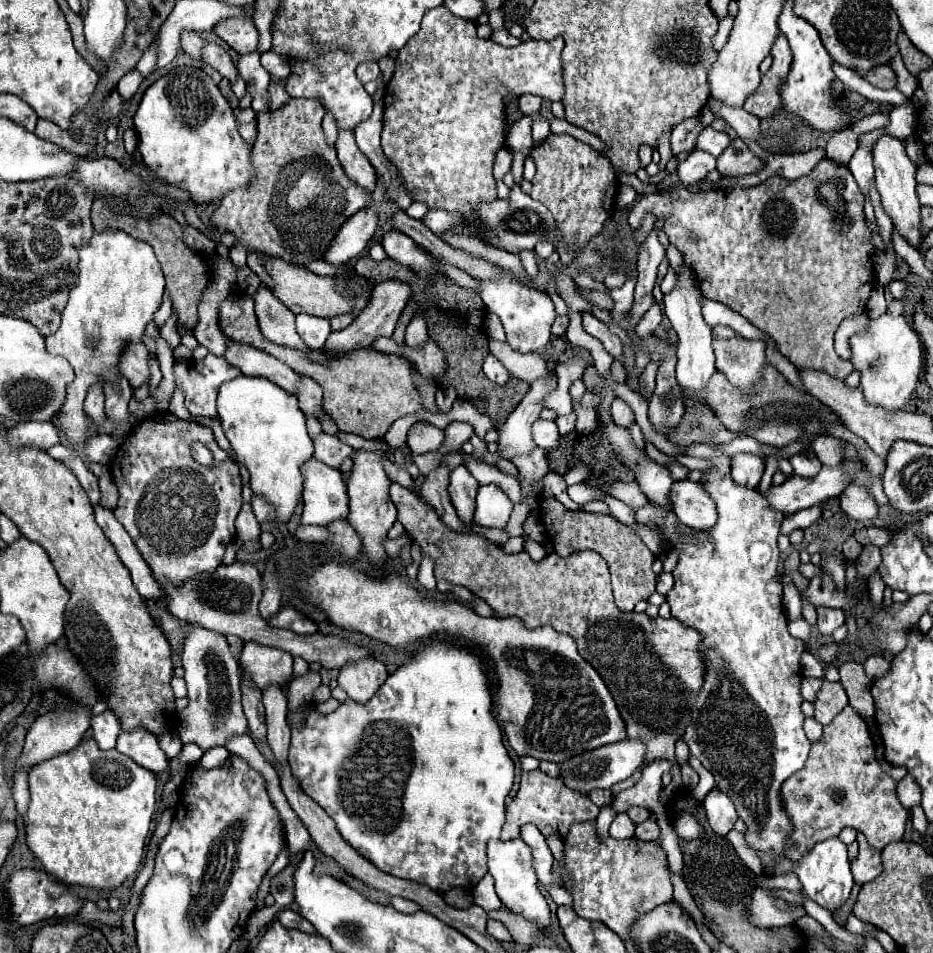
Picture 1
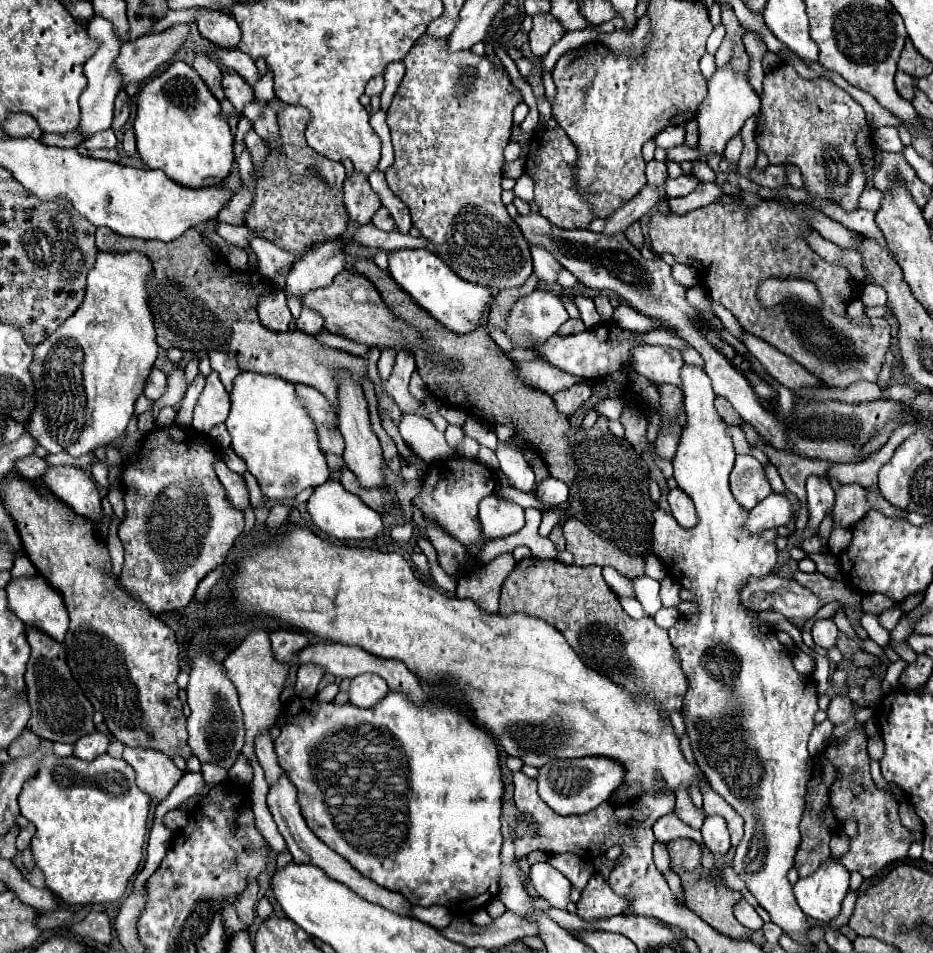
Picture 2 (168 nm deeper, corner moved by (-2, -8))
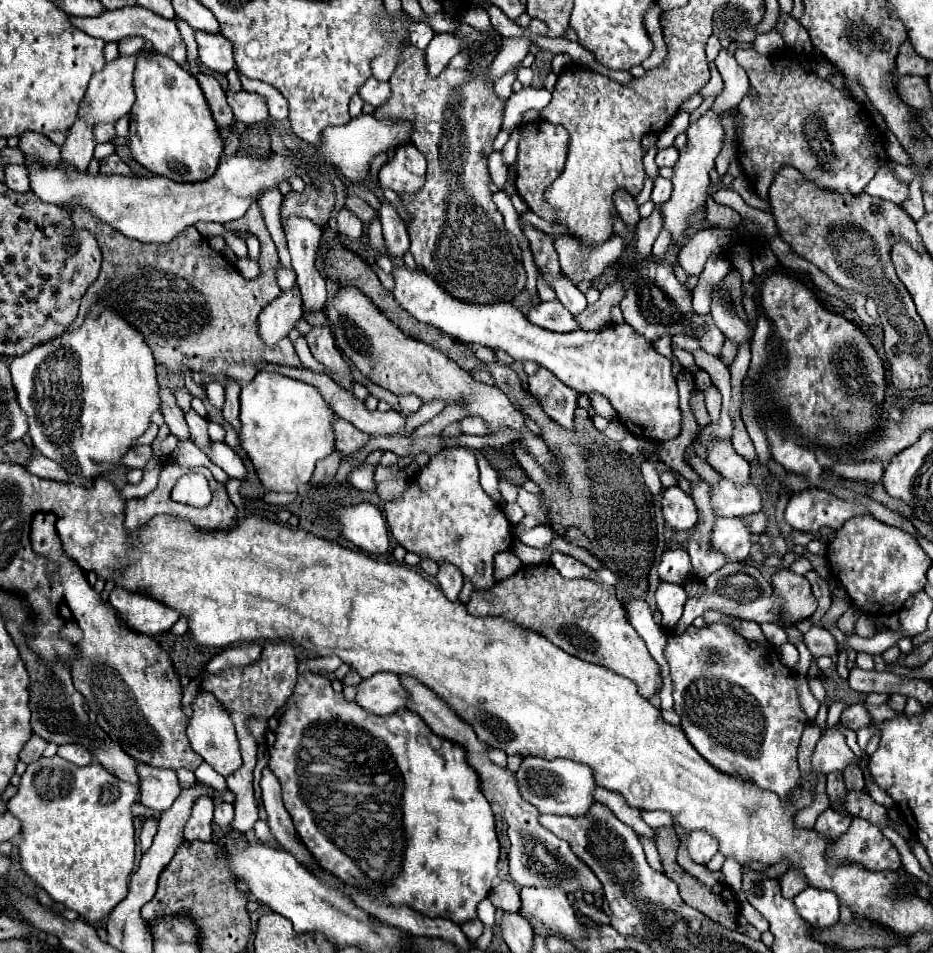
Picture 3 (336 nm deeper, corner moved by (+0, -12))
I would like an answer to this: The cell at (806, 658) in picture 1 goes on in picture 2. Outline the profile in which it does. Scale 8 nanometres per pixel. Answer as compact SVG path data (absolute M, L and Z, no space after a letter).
M796 652L794 654L794 668L800 672L800 674L812 674L812 670L814 670L814 666L812 666L812 660L804 654L804 652Z

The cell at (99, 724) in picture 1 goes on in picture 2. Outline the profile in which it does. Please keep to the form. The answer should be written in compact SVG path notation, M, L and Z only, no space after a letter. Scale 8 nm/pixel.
M94 732L88 736L82 736L76 744L74 744L74 756L80 760L94 760L96 756L104 754L108 748L110 736L104 732Z

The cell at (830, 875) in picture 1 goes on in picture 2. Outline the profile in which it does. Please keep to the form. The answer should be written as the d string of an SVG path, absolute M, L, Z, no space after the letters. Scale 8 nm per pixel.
M824 862L812 876L794 884L794 896L802 912L818 922L830 922L838 916L848 892L850 874L838 862Z

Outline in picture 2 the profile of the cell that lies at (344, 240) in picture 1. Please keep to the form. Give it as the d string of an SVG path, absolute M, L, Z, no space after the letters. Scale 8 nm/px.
M320 244L316 250L312 250L308 256L298 260L290 274L286 276L284 292L288 296L294 296L302 300L302 296L308 290L324 288L332 284L334 276L342 272L346 266L346 254L342 244Z

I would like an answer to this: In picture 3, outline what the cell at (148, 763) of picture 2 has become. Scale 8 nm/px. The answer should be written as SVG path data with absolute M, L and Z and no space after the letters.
M138 764L138 776L140 776L140 802L152 810L158 812L168 810L182 792L174 770Z

